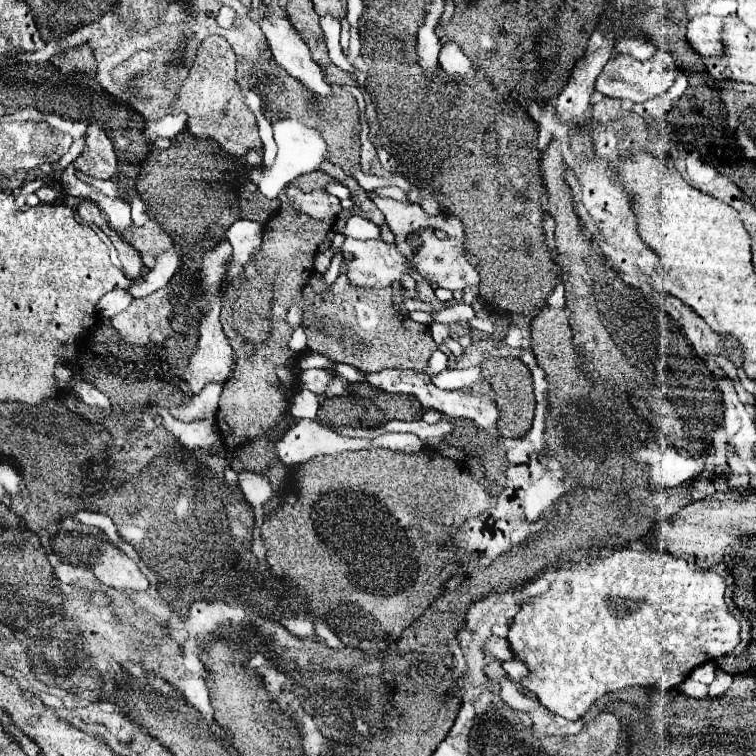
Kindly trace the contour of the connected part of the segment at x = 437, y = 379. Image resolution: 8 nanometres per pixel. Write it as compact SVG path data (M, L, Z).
M471 367L471 369L443 369L441 373L431 377L431 383L439 389L461 389L467 385L473 385L475 381L483 381L487 383L487 387L491 389L491 383L483 377L481 367Z

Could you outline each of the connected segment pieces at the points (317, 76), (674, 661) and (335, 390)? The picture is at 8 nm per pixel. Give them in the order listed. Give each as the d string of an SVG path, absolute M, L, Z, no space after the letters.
M265 13L259 21L263 33L267 35L273 59L295 79L299 79L305 87L309 87L317 95L331 95L331 87L323 79L323 71L317 63L311 61L309 47L291 27L285 17Z
M625 543L625 545L617 545L617 547L603 547L603 549L593 547L587 551L587 555L581 561L571 561L567 565L561 565L557 569L555 579L551 581L549 591L543 595L535 595L531 601L523 603L519 613L515 615L515 623L509 629L507 641L509 641L509 647L515 655L515 659L523 661L525 667L529 667L529 671L531 671L529 677L523 677L519 683L523 689L535 693L535 697L539 699L539 703L545 709L549 709L551 713L561 715L569 721L581 719L599 697L603 697L605 693L611 693L611 691L619 691L625 687L653 687L659 691L669 691L669 689L677 687L683 679L687 679L691 669L695 669L697 665L703 665L707 661L715 661L723 655L729 655L739 645L741 625L729 613L729 609L723 601L723 593L725 593L725 579L721 575L711 569L697 569L687 563L685 559L675 559L667 551L647 547L643 543Z
M333 377L333 381L331 381L331 385L329 385L325 397L339 397L339 395L347 395L347 385L349 385L347 379L343 379L343 377Z

